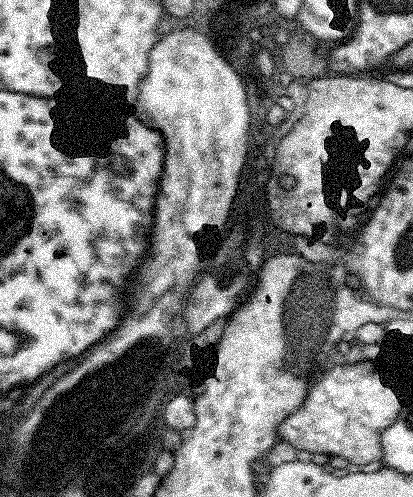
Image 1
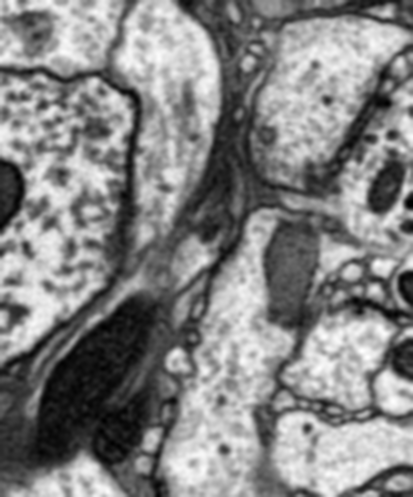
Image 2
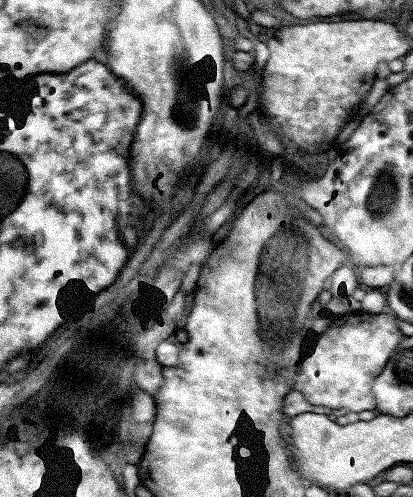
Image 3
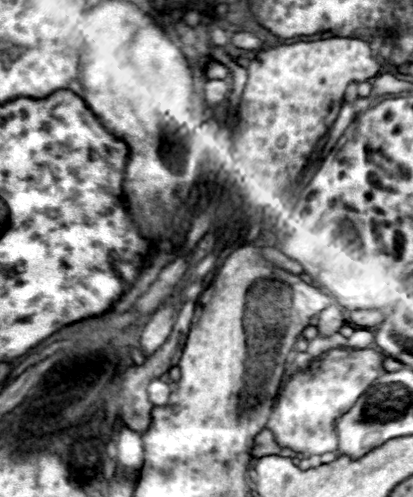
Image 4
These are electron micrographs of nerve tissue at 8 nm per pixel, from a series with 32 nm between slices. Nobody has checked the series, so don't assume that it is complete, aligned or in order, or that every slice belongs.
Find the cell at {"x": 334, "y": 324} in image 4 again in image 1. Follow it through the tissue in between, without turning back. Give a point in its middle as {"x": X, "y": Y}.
{"x": 371, "y": 333}

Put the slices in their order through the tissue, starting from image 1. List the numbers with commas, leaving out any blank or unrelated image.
1, 2, 3, 4

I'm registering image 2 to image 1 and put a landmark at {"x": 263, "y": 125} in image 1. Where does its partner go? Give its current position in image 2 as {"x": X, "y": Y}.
{"x": 238, "y": 75}

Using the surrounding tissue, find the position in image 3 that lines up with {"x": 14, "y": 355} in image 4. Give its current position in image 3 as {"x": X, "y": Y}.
{"x": 35, "y": 341}

